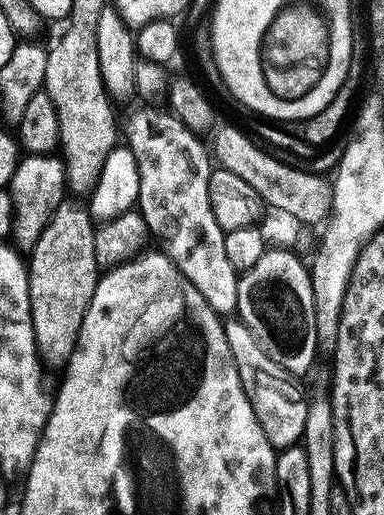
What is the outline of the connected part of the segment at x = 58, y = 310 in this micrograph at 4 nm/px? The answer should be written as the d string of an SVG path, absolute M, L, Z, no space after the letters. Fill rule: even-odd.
M64 200L40 232L28 254L30 311L38 353L47 363L65 367L74 353L88 304L98 287L100 267L96 260L95 219L85 205Z

